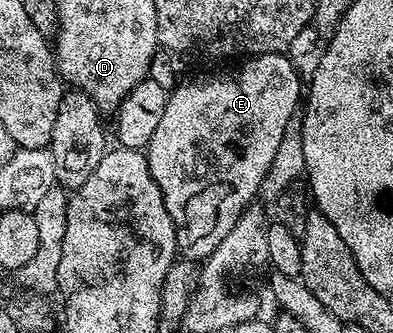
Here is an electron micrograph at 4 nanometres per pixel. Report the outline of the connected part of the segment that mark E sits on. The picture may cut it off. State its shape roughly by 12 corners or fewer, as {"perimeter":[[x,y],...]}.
{"perimeter":[[288,54],[173,88],[147,148],[180,258],[258,198],[303,99]]}

